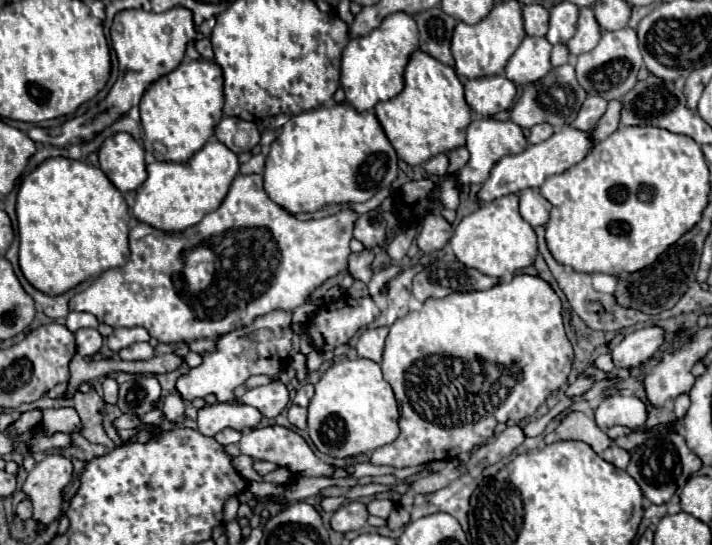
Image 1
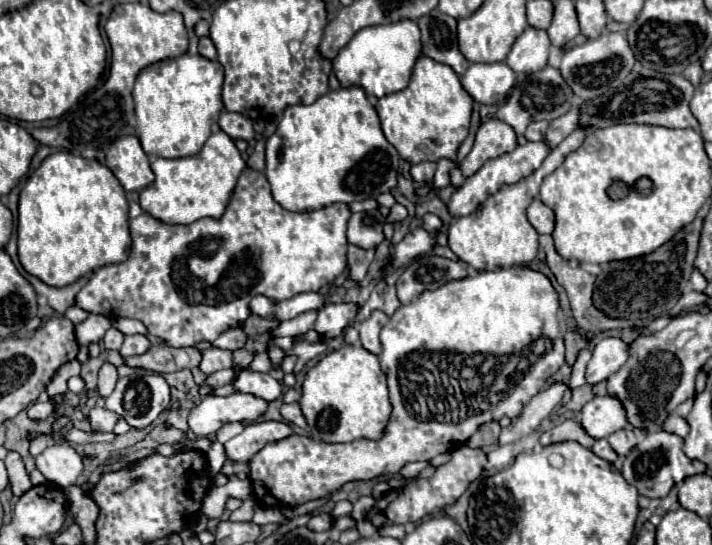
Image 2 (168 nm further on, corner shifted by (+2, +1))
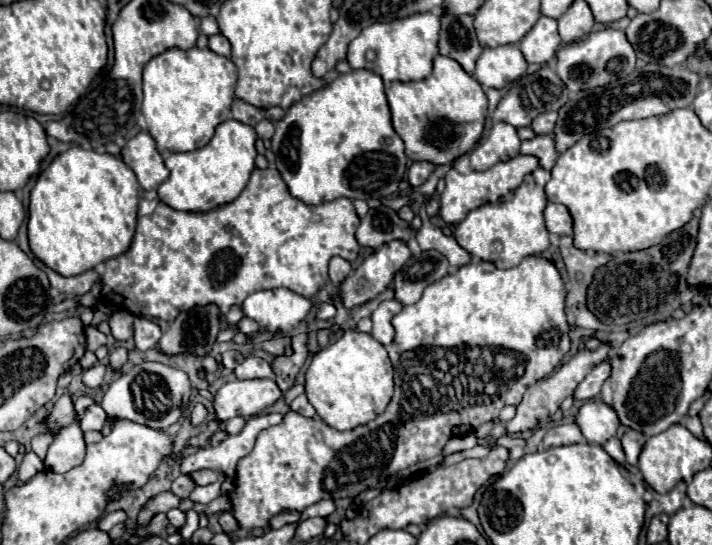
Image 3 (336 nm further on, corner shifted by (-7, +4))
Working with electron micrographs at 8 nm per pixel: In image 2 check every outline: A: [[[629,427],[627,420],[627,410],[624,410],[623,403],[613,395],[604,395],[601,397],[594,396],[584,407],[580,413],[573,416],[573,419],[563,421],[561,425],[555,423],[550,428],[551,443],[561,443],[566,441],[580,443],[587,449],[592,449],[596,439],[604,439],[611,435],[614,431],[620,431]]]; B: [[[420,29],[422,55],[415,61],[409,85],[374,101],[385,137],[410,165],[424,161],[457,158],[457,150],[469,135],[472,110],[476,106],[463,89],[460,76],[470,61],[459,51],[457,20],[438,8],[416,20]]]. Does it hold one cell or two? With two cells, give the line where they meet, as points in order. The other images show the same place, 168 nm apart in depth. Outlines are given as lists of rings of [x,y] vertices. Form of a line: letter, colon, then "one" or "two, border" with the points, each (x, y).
A: two, border (576, 415), (578, 422), (595, 439)
B: two, border (422, 55), (430, 56), (446, 64), (459, 76)

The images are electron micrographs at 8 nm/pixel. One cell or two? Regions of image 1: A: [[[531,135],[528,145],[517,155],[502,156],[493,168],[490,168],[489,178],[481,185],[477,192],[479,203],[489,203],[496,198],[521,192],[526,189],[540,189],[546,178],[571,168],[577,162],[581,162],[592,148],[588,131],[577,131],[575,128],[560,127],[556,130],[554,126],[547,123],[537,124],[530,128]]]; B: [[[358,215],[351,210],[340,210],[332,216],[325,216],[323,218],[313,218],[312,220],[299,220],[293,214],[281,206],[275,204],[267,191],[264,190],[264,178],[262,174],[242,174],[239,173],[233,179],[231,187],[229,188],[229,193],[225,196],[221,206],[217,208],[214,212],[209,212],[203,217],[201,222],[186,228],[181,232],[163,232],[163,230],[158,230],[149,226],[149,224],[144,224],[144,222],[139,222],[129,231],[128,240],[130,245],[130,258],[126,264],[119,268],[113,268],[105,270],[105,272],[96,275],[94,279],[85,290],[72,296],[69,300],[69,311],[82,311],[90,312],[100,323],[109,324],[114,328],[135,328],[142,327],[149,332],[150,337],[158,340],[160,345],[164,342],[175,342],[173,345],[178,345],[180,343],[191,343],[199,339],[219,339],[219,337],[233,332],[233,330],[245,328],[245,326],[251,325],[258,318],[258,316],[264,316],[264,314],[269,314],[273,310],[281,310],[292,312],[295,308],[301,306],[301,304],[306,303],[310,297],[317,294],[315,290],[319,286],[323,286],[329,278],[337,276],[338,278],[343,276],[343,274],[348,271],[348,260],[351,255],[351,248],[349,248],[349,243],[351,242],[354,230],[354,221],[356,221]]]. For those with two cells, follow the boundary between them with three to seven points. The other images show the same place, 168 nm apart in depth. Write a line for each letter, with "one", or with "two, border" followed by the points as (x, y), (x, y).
A: two, border (556, 130), (547, 139), (537, 143), (528, 143)
B: one

